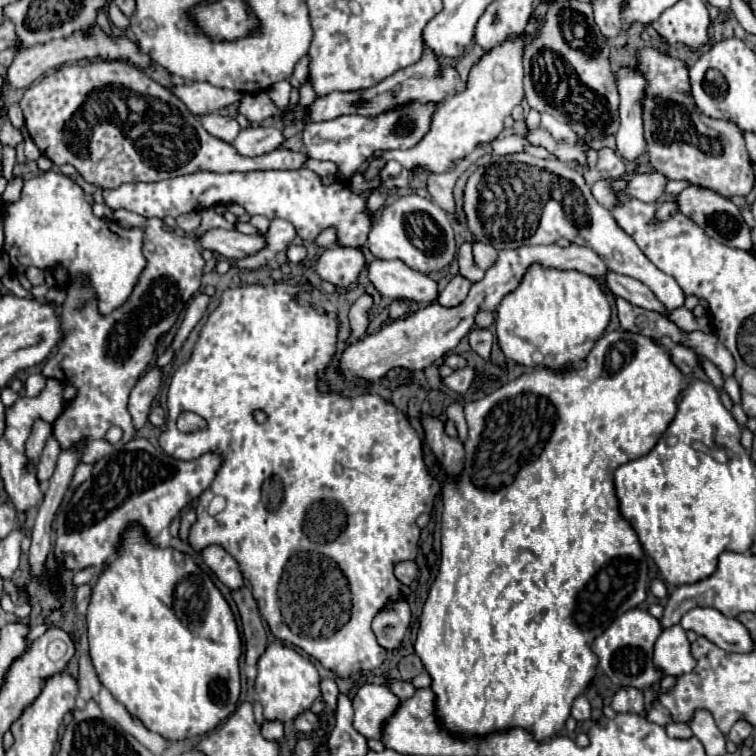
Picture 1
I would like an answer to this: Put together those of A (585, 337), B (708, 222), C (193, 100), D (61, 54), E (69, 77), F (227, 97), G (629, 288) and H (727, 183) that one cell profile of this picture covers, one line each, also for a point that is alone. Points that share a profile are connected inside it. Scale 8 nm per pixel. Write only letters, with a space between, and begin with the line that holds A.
A
B
C F
D
E
G
H

